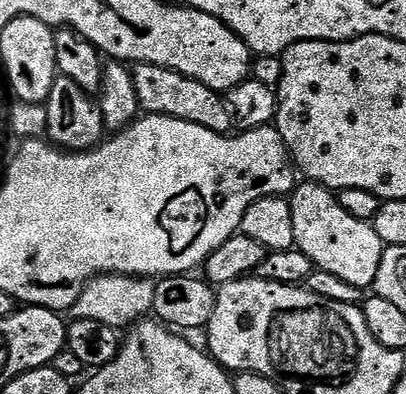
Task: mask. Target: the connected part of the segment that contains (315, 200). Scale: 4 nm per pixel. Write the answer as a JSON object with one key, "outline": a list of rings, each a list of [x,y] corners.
{"outline":[[[314,181],[299,182],[289,201],[293,216],[296,249],[305,253],[368,253],[368,229],[373,222],[360,219],[336,199],[337,194]]]}

